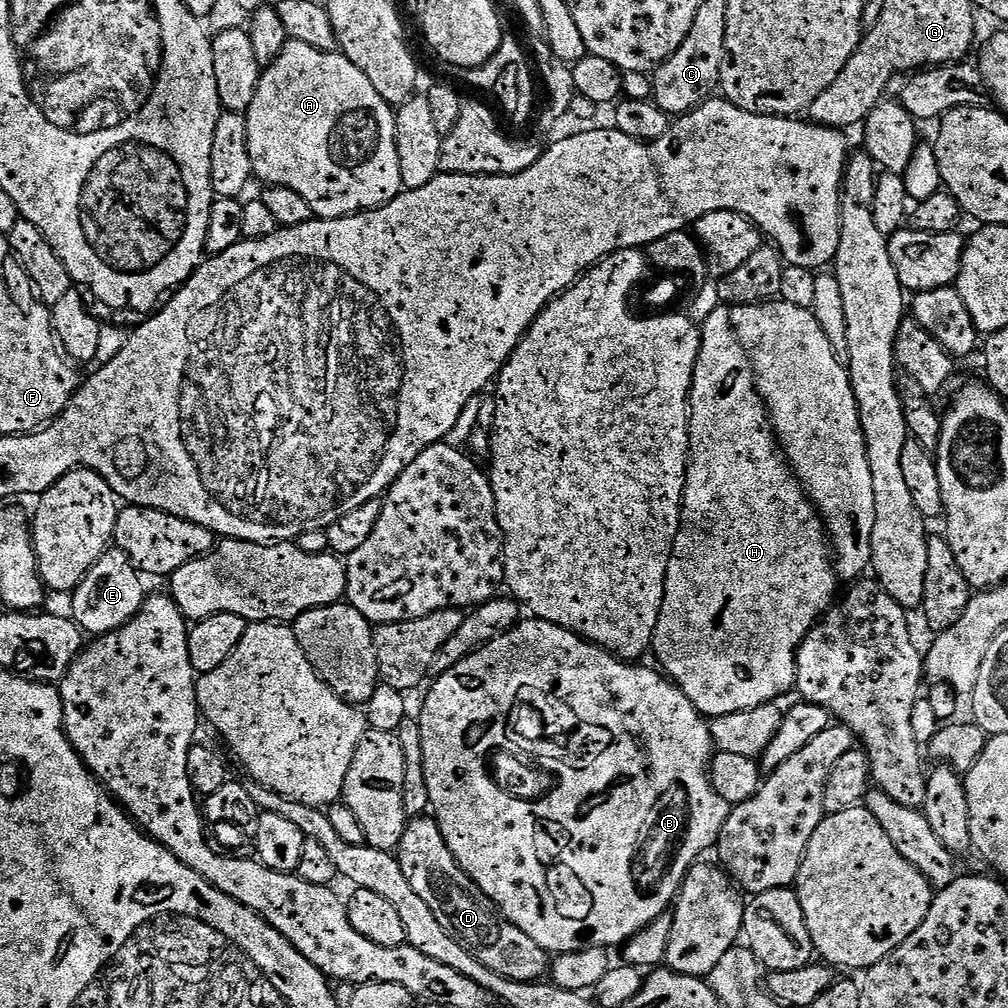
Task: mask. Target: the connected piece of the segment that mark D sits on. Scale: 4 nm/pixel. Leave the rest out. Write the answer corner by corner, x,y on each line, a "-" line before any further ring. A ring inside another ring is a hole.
431,815
414,816
409,819
400,838
400,847
396,849
394,855
400,861
402,874
406,874
406,882
410,882
414,894
418,894
418,898
422,898
422,902
426,902
426,906
430,906
430,910
434,913
436,921
441,924
442,930
446,930
446,934
450,934
450,938
454,938
454,942
458,942
458,946
462,946
462,950
466,950
466,954
478,958
478,962
482,962
482,966
486,966
486,970
494,970
494,974
501,975
504,979
516,980
519,983
539,981
543,977
540,975
543,972
545,975
549,971
549,953
540,948
538,942
534,942
534,938
530,938
522,930
518,930
502,919
492,899
462,870
462,866
454,858
454,854
446,842
439,824

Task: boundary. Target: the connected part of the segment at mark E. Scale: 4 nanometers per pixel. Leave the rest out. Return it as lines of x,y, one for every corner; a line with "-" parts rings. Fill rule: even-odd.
115,546
109,547
108,551
90,566
79,586
70,593
71,619
75,620
81,632
93,637
105,636
107,632
117,632
144,607
146,591
144,592
143,582
145,583
141,573
136,571
126,553

